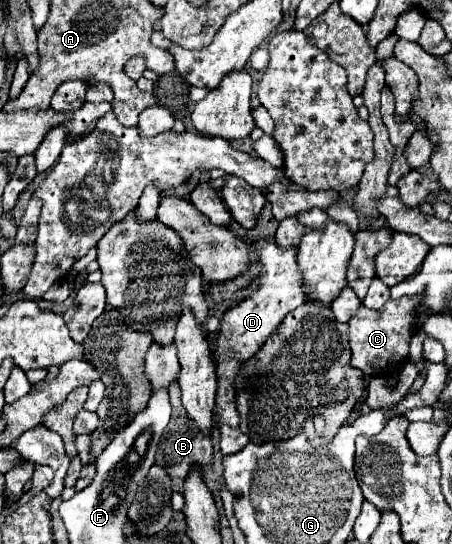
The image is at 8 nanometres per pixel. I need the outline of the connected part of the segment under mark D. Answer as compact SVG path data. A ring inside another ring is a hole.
M260 241L260 263L262 263L262 275L260 275L260 287L250 293L244 301L240 301L236 307L224 313L222 327L218 333L218 345L214 351L216 365L218 365L218 391L216 391L216 407L214 407L214 425L220 429L220 449L222 455L238 453L246 447L248 437L240 433L240 417L236 411L236 389L234 379L238 377L238 371L242 363L246 363L252 355L258 353L258 349L266 343L266 339L278 329L278 323L284 321L286 313L300 307L304 301L302 295L302 271L296 263L296 249L290 247L282 251L272 241Z

